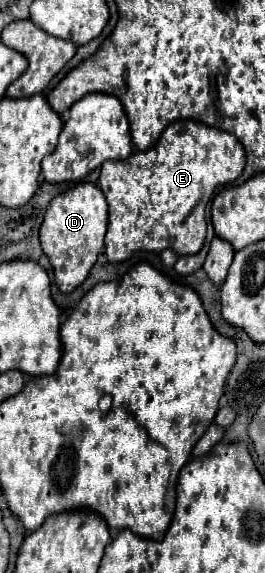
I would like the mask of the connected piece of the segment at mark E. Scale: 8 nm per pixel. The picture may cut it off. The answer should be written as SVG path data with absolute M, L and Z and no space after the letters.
M177 120L165 128L155 146L131 154L127 160L109 160L101 166L99 188L109 204L109 228L105 236L105 254L109 262L127 260L133 252L161 252L173 248L177 254L197 254L205 242L205 208L221 184L233 182L245 168L245 148L229 132L207 126L197 120Z

